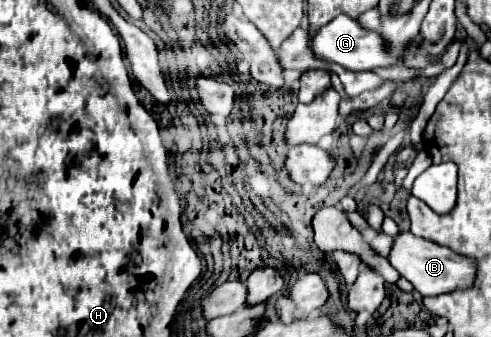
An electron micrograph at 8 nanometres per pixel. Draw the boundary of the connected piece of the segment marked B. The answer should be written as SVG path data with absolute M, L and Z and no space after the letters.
M411 232L394 237L388 260L398 270L400 276L404 276L406 280L412 282L412 286L422 296L436 296L442 292L452 292L454 288L466 288L474 280L474 262L470 258L464 258L446 246L440 246L432 240L417 237Z

